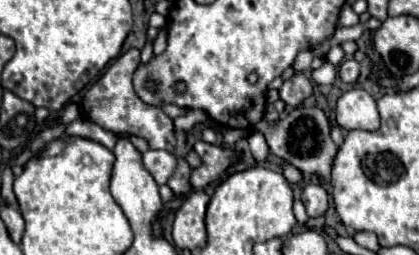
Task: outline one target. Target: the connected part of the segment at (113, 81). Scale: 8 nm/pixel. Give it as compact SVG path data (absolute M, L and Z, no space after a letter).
M131 48L125 54L121 54L107 70L105 74L85 92L83 96L82 111L89 120L99 124L101 128L113 132L113 134L137 134L149 142L151 148L163 148L163 150L173 150L175 148L175 134L173 134L173 120L155 106L149 106L141 102L141 98L133 90L133 72L139 66L139 50Z

